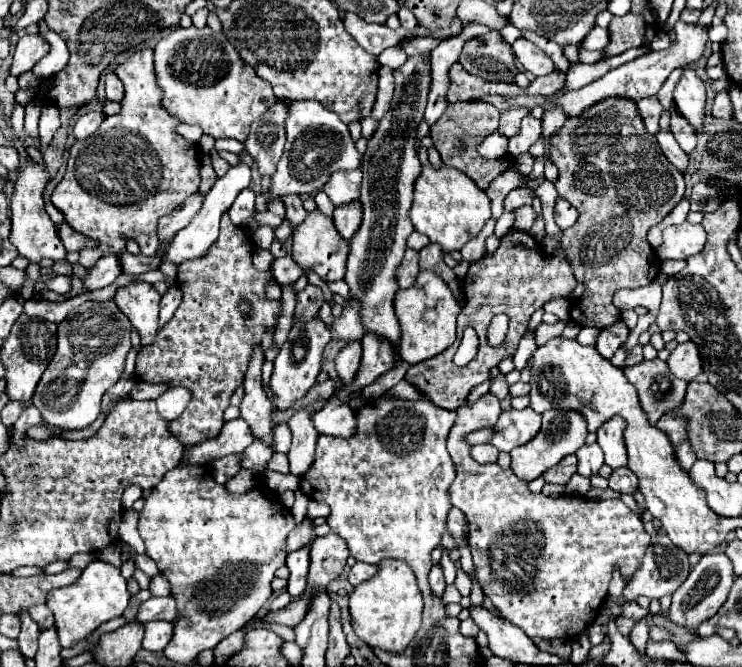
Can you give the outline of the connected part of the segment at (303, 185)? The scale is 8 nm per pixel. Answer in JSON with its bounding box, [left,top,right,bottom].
[272,98,362,198]

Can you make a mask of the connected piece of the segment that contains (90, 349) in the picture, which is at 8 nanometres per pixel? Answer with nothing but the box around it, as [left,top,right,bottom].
[32,300,132,430]

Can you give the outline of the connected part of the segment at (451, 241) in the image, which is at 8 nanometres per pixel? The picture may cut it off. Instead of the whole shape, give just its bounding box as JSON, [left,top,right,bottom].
[410,164,490,252]

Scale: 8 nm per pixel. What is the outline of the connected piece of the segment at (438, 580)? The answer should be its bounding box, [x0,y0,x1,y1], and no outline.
[430,564,446,596]

